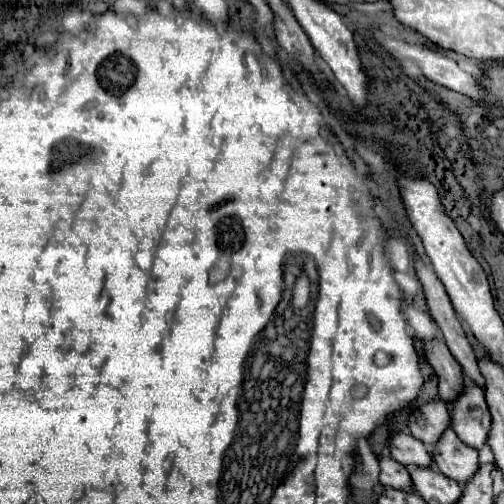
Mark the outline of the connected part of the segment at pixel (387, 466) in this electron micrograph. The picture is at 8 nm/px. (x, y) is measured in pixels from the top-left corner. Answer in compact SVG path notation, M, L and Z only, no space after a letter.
M380 458L380 482L388 488L412 490L410 472L406 470L406 466L402 466L390 458Z

